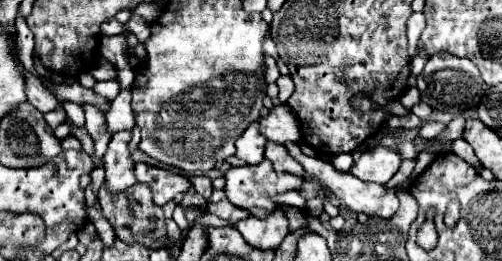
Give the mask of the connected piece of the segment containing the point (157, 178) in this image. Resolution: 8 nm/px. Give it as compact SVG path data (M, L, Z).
M136 163L134 173L136 173L138 183L146 183L152 189L152 201L154 205L160 205L160 207L166 201L174 199L178 193L186 193L188 189L192 189L186 177L166 171L166 169L150 167L146 163Z

